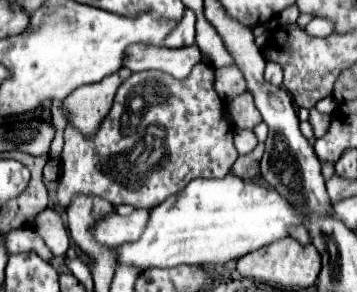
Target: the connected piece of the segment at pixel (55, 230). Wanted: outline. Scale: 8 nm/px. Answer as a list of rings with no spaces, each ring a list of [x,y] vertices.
[[[46,208],[44,212],[40,212],[32,224],[32,228],[42,236],[42,240],[46,242],[46,246],[50,248],[50,252],[54,256],[64,256],[68,246],[70,246],[70,236],[68,230],[62,222],[62,216],[52,210]]]

